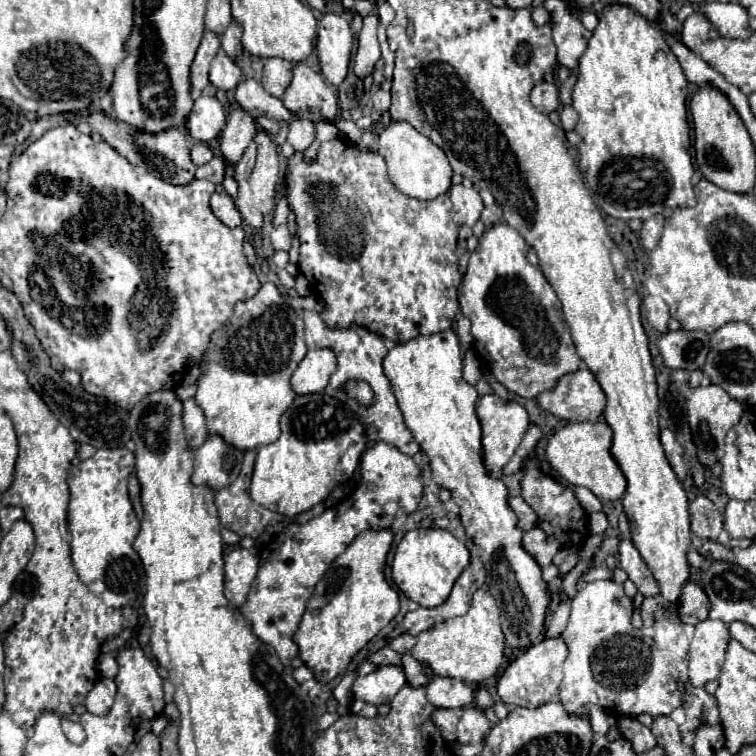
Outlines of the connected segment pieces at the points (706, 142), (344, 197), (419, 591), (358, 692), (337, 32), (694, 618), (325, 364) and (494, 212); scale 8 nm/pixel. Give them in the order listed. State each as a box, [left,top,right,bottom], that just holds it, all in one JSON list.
[[691,86,755,194],[287,138,461,344],[391,528,469,608],[348,666,407,706],[317,14,353,86],[679,582,711,624],[291,350,337,394],[481,204,501,228]]

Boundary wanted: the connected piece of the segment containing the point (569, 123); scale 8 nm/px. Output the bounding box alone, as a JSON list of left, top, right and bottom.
[559,106,577,130]

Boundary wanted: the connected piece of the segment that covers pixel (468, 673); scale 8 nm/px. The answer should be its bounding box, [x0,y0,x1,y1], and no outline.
[411,590,505,682]

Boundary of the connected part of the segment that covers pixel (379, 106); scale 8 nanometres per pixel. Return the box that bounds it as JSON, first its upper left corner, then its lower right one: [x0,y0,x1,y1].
[373,88,391,112]

